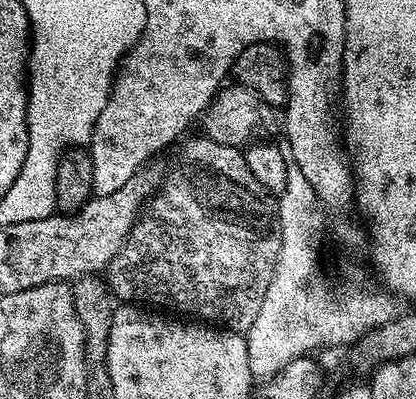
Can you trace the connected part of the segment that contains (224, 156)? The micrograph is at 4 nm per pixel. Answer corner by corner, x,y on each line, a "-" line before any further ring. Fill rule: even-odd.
205,137
190,139
183,145
170,175
168,171
168,181
163,182
157,194
149,200
148,206
139,214
137,223
128,233
122,248
112,257
112,261
105,269
104,278
113,298
126,305
149,305
154,309
175,307
179,311
175,311
179,316
193,317
210,325
221,325
231,331
245,333
252,325
252,321
256,321
256,313
260,313
260,305
264,305
264,293
268,293
268,285
272,285
272,273
276,273
276,265
280,257
282,230
278,224
275,196
266,191
264,185
256,181
256,177
252,177
252,169
248,169
246,156
239,148
220,145

